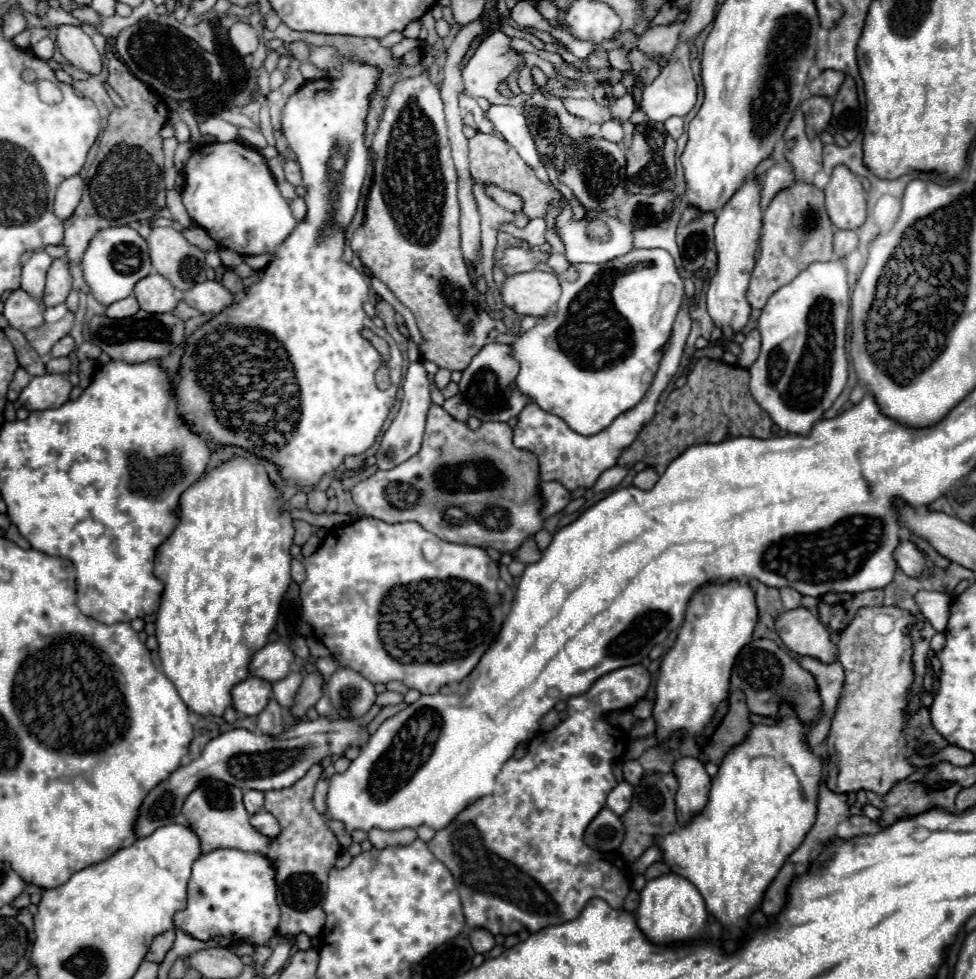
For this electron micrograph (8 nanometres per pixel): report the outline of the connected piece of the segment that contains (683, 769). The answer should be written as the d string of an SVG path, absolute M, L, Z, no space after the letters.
M682 757L674 763L672 769L678 779L676 791L676 813L680 809L680 825L686 825L694 813L704 809L710 791L710 777L702 765L702 761L694 757Z

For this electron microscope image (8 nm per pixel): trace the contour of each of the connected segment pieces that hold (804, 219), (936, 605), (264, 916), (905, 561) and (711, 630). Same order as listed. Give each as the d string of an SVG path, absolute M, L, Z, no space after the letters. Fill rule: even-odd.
M794 181L790 187L778 191L764 211L764 227L760 237L760 257L754 265L752 279L748 285L748 303L754 309L762 309L772 293L782 285L788 285L802 269L814 261L830 261L832 253L834 225L828 219L824 207L824 191L810 185Z
M918 591L914 601L920 613L932 623L936 631L944 631L948 617L950 617L950 597L938 591Z
M216 849L196 859L188 883L188 907L174 917L176 927L196 939L208 941L222 935L230 937L232 943L252 939L254 945L268 945L268 939L276 935L278 921L272 863L260 853L236 849Z
M900 539L898 547L894 551L894 559L896 559L898 569L902 569L910 577L916 577L924 571L924 559L922 559L918 547L910 539Z
M704 583L692 595L686 617L674 647L664 655L656 683L656 735L658 739L676 737L680 729L690 735L702 735L714 719L718 705L728 697L730 671L740 649L752 639L758 611L754 591L748 583Z

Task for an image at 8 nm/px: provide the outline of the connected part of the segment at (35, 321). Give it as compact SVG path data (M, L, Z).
M24 289L12 291L10 297L4 301L4 317L14 329L22 333L36 329L44 323L40 301L32 299L32 295L28 295Z

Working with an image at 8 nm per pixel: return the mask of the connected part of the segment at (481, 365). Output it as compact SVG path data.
M488 343L462 371L462 379L458 383L460 393L452 399L446 399L442 407L460 421L468 421L470 415L478 417L480 421L508 421L520 415L520 411L530 401L526 395L520 395L520 391L516 391L518 371L520 371L520 363L516 363L510 345Z

